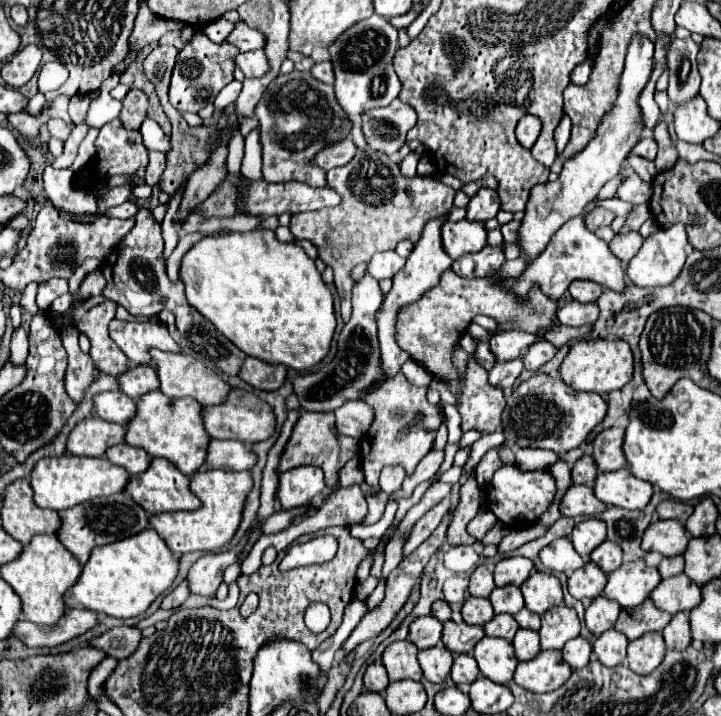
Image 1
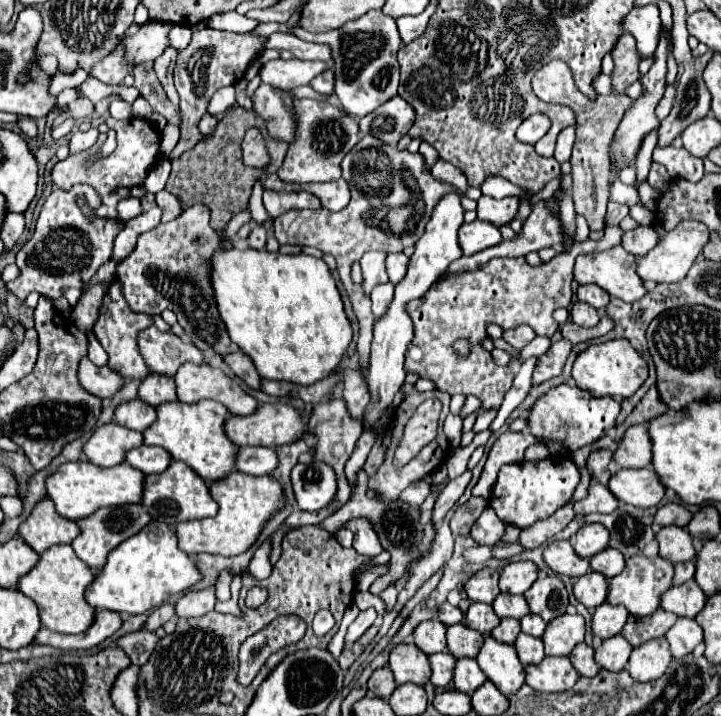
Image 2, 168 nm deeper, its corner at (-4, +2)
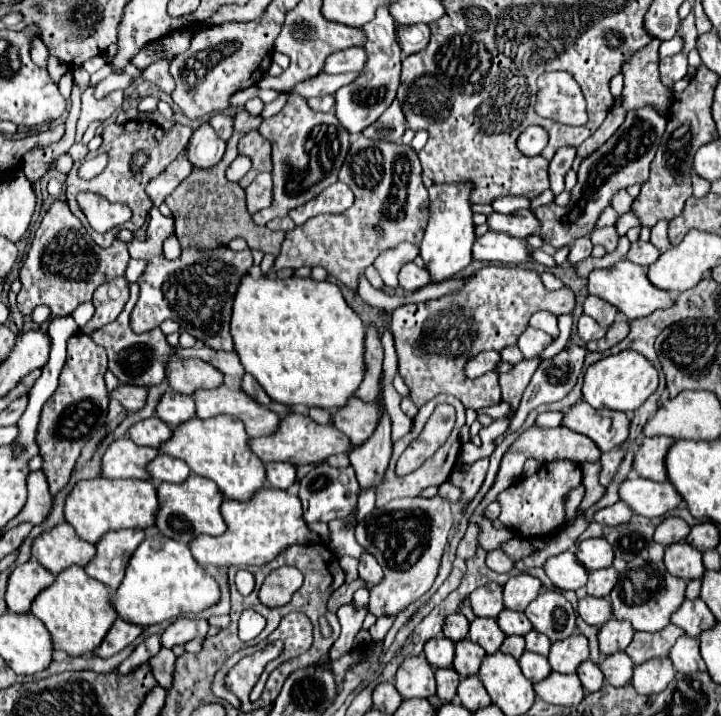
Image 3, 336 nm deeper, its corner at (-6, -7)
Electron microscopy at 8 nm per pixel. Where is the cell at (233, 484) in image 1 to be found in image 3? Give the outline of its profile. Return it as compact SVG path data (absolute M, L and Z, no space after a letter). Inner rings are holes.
M264 487L250 501L226 499L222 503L222 517L228 525L228 529L222 535L218 537L198 535L190 543L192 557L202 567L206 565L216 565L216 567L264 565L290 545L296 545L296 543L308 545L308 543L320 541L318 535L312 533L306 527L306 521L302 519L302 505L298 501L298 495L290 495L288 491L282 491L282 489Z

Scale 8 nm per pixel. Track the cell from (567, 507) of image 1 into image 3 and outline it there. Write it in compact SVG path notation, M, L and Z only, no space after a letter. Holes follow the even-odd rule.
M618 501L618 503L614 503L614 505L610 505L610 507L604 507L604 509L600 509L600 511L594 513L594 521L596 521L596 523L610 525L610 527L622 525L622 523L626 523L630 517L632 517L632 511L630 511L630 507L628 507L624 501Z

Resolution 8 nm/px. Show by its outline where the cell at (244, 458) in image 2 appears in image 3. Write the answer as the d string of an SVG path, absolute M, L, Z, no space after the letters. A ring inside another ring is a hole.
M266 465L266 485L276 489L288 489L296 481L294 465Z

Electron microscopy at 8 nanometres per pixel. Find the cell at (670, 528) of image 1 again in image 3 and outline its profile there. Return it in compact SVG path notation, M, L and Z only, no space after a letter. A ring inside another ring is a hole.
M686 541L674 543L674 545L666 547L664 565L666 565L666 569L668 569L672 575L682 577L682 579L686 579L686 581L698 579L698 577L704 575L702 553L700 553L698 549L694 549L692 545L688 545Z

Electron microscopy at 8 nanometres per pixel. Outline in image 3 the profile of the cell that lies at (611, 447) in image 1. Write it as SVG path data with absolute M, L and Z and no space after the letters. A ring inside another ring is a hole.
M644 437L638 453L634 455L632 469L650 481L666 481L664 455L668 447L674 443L670 437Z

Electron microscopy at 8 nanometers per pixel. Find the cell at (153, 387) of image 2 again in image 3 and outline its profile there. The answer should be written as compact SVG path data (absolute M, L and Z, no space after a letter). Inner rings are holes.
M170 389L160 397L160 403L156 405L156 415L162 421L166 421L170 427L176 427L176 425L188 421L194 413L196 413L194 399L190 395L174 393Z

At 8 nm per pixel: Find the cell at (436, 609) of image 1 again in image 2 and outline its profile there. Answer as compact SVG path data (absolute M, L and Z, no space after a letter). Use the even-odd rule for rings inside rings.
M444 602L440 608L438 608L438 620L444 622L446 626L454 626L454 624L460 624L464 620L464 614L460 608L456 606L450 606L448 602Z

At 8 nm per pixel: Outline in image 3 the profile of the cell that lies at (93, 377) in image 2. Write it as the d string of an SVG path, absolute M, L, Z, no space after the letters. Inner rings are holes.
M118 385L114 391L110 391L110 399L120 401L126 411L138 411L144 407L146 389L138 385Z

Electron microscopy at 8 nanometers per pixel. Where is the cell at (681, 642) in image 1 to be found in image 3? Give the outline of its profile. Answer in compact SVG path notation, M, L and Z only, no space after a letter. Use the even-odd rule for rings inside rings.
M678 637L678 641L674 643L672 651L670 651L670 659L676 667L676 671L682 673L692 673L698 669L700 663L700 649L698 649L698 639L692 637Z

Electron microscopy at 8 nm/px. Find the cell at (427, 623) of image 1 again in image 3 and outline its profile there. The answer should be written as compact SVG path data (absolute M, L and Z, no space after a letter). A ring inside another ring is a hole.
M434 637L434 639L426 641L424 655L426 655L428 663L434 669L450 667L452 665L452 657L454 657L454 643L450 639L446 639L446 637Z

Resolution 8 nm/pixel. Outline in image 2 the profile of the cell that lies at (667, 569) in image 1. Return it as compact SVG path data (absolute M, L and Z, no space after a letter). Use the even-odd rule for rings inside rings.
M680 562L680 564L676 564L674 568L676 568L676 574L674 574L674 586L680 586L680 584L688 582L690 578L694 578L694 572L696 572L694 562Z

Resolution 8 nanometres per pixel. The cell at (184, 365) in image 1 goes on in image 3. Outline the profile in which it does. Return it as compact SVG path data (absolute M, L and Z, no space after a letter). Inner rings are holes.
M220 385L218 389L200 389L194 393L194 403L196 417L208 419L220 413L234 415L244 423L250 437L264 437L274 433L280 423L280 417L274 411L262 407L244 391L234 391L226 385Z

